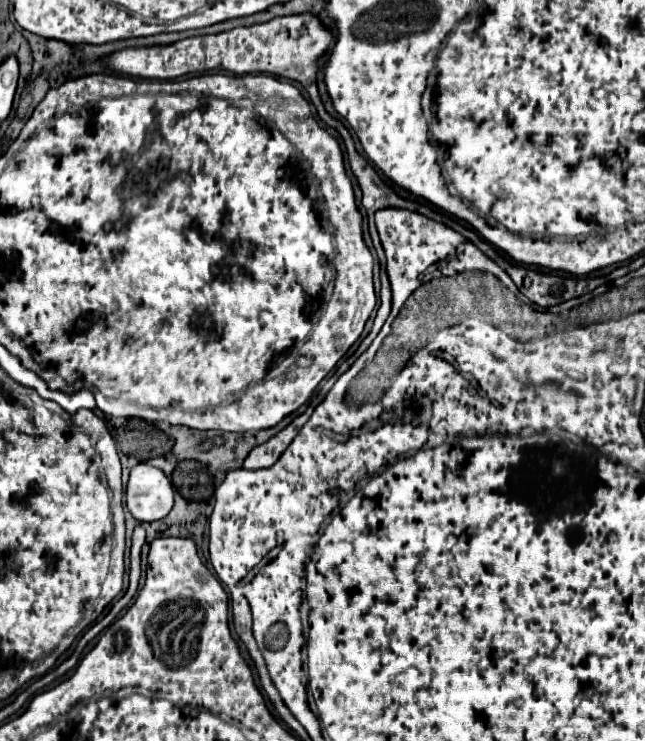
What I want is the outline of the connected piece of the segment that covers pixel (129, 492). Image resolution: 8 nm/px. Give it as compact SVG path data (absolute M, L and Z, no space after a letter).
M138 463L130 471L126 485L126 505L134 519L142 521L160 521L172 509L172 483L156 467Z

